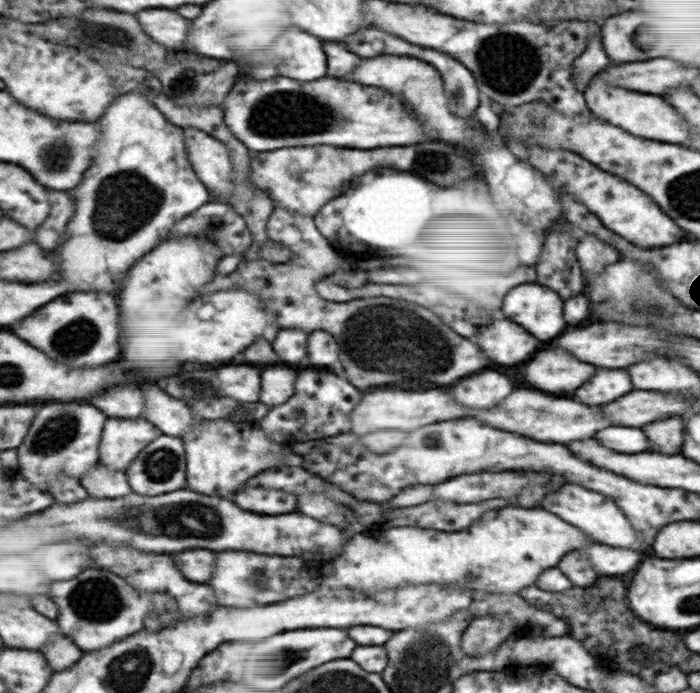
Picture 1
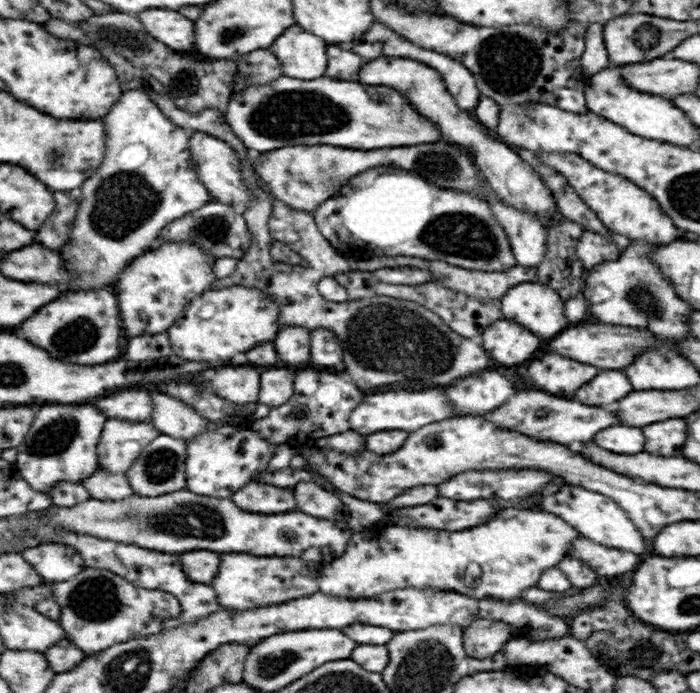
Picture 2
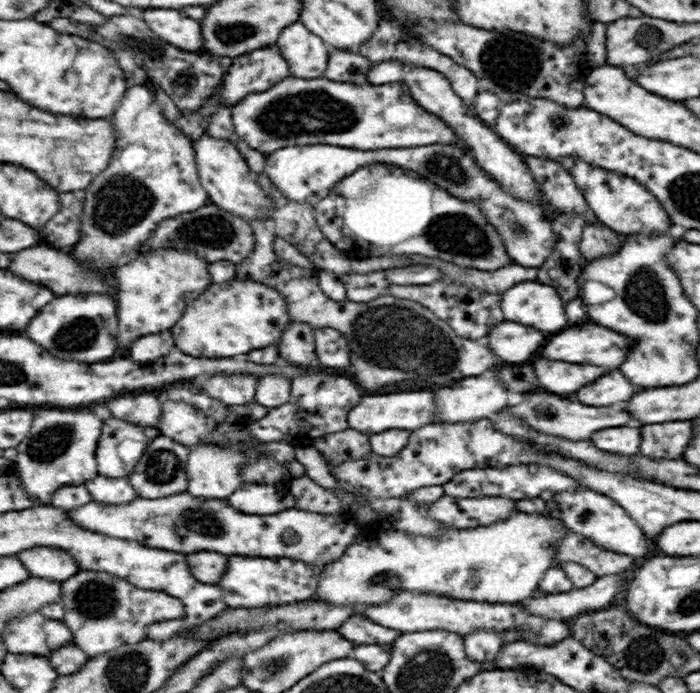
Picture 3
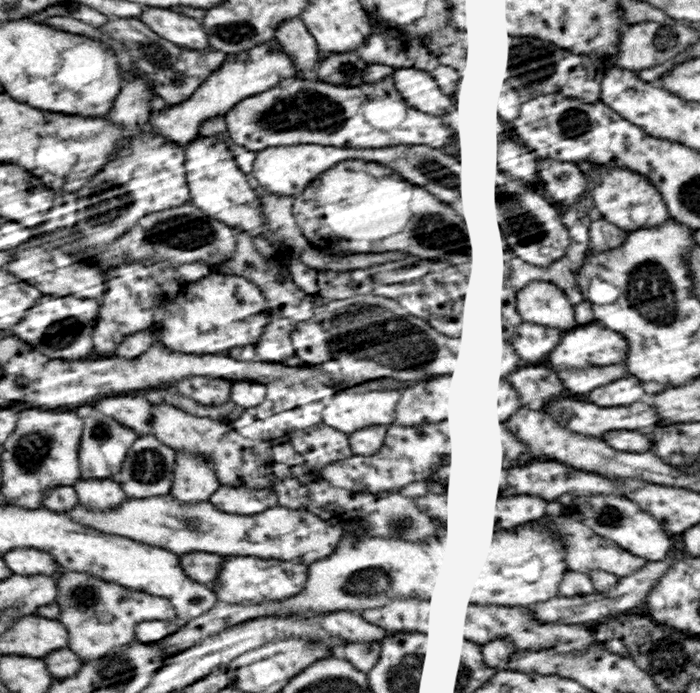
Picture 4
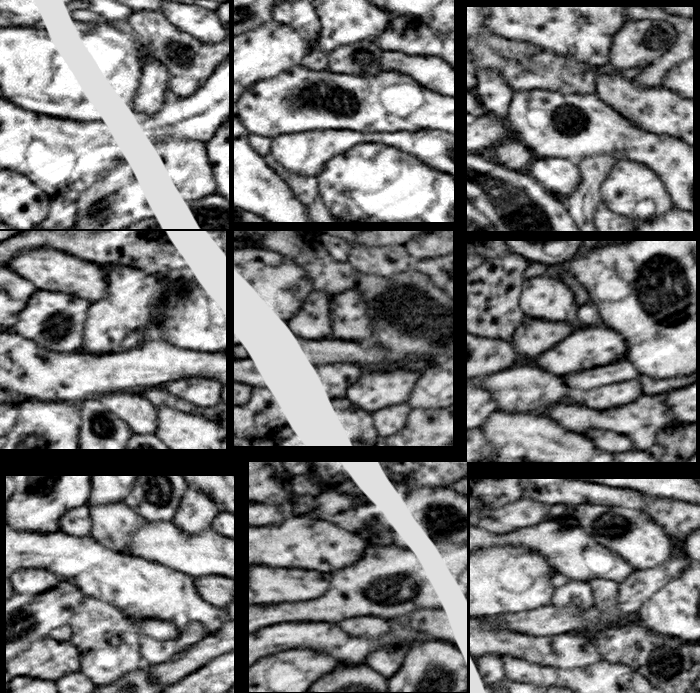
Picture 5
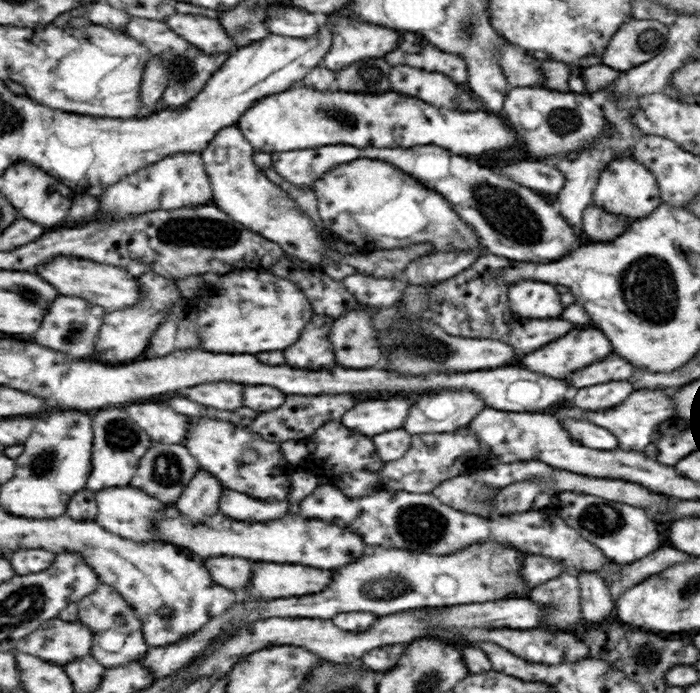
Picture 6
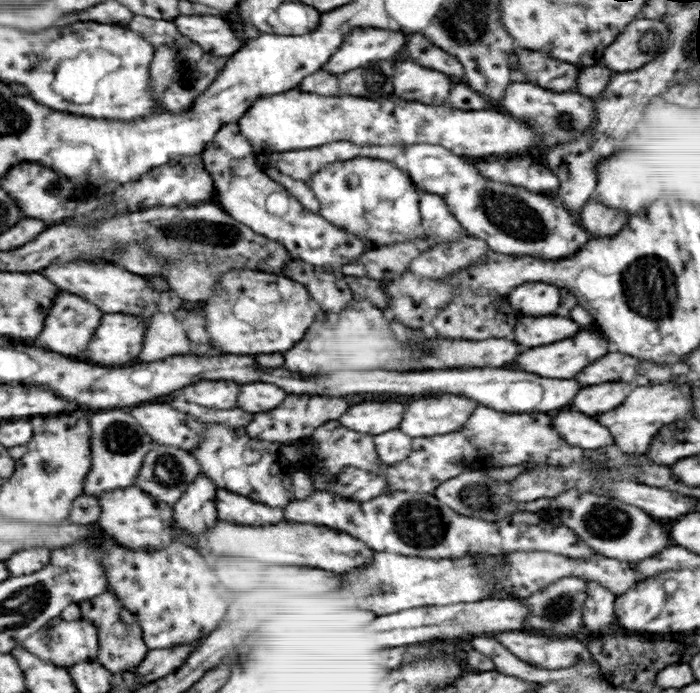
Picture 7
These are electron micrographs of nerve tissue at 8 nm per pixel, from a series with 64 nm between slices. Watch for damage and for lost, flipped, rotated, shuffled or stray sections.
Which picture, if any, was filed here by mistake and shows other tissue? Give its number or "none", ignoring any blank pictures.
none

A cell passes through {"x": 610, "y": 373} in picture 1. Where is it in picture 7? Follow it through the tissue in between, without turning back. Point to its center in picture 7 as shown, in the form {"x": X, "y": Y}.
{"x": 602, "y": 398}

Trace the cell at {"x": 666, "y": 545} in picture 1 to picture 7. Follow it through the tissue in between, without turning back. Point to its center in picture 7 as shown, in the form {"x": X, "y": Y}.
{"x": 699, "y": 533}

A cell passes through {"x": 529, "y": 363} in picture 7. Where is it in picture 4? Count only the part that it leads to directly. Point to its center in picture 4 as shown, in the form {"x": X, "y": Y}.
{"x": 588, "y": 347}

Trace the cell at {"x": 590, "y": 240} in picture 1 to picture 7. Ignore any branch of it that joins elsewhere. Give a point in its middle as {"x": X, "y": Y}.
{"x": 601, "y": 221}

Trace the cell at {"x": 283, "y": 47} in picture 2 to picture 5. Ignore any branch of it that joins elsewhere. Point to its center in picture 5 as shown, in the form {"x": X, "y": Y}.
{"x": 300, "y": 15}

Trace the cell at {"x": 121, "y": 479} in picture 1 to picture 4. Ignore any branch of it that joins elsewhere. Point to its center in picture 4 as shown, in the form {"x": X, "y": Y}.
{"x": 96, "y": 495}

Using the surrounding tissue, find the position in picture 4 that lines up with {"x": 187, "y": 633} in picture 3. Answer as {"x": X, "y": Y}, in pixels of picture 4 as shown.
{"x": 176, "y": 632}

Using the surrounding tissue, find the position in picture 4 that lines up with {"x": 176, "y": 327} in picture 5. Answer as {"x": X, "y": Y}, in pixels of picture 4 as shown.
{"x": 177, "y": 329}

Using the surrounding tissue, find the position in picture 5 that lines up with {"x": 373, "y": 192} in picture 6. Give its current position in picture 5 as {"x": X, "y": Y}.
{"x": 376, "y": 174}

